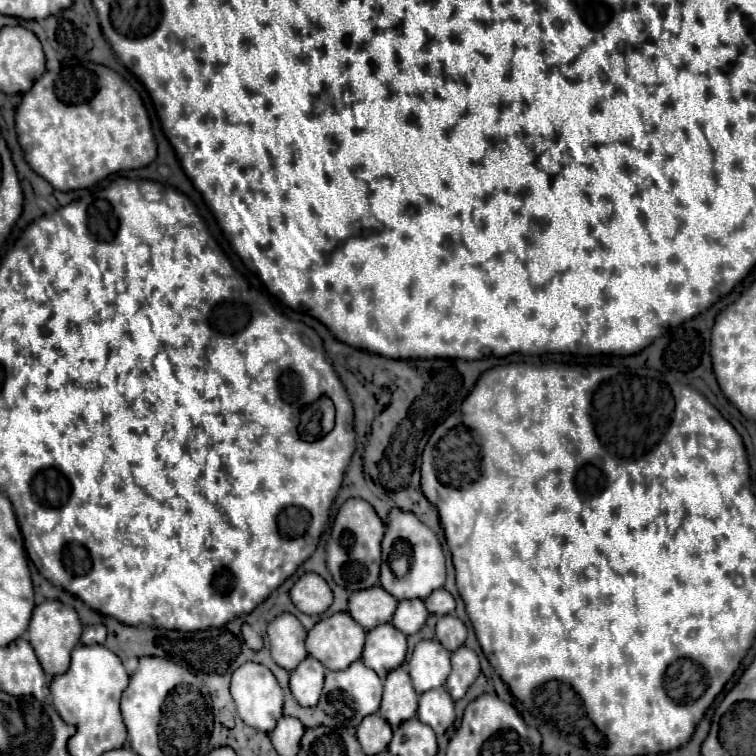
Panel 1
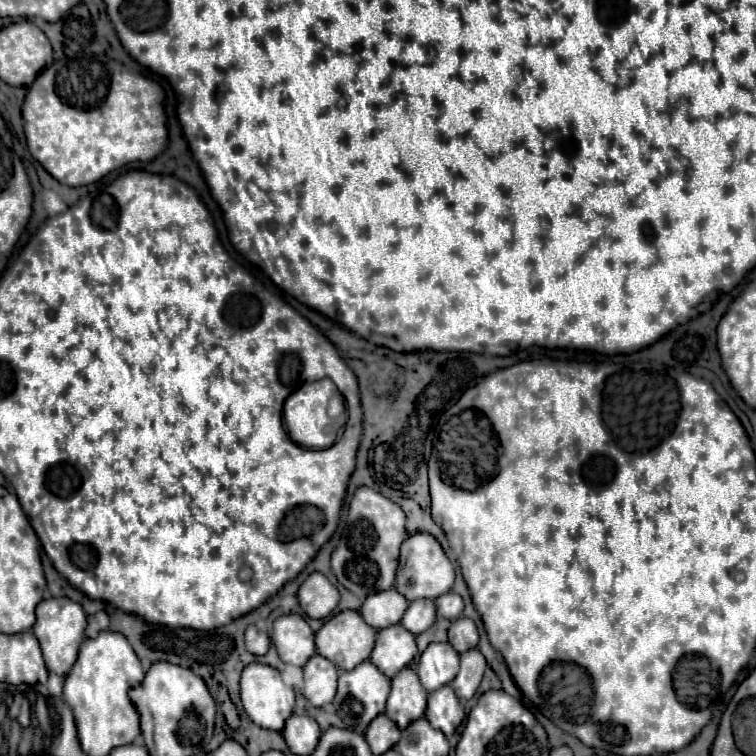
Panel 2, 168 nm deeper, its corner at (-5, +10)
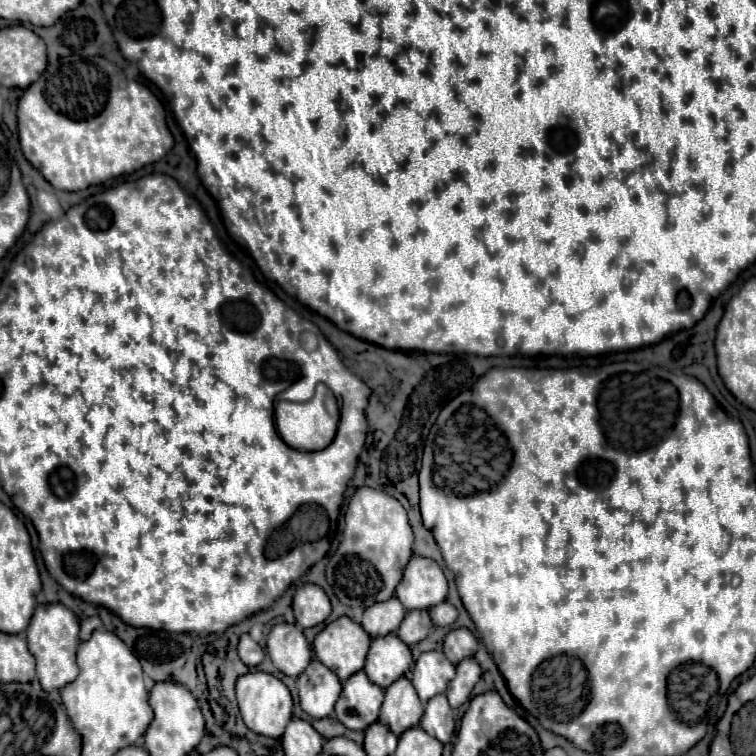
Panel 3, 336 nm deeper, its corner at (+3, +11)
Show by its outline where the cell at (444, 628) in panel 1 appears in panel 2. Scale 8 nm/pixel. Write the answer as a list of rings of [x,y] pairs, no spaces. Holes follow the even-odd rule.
[[[461,617],[451,623],[449,643],[455,647],[455,651],[463,653],[467,649],[473,649],[477,645],[477,641],[479,641],[479,635],[477,635],[477,627],[475,627],[473,619]]]

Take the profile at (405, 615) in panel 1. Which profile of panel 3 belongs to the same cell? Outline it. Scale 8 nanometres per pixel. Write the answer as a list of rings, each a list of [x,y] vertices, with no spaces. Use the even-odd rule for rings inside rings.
[[[413,610],[413,612],[407,612],[405,620],[401,622],[401,628],[397,630],[397,636],[401,636],[405,644],[415,646],[429,636],[431,628],[433,628],[433,622],[427,610]]]

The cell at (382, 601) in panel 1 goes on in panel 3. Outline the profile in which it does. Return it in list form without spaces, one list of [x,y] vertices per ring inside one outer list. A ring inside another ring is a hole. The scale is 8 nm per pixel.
[[[393,596],[387,602],[379,602],[379,604],[373,604],[371,608],[367,608],[363,614],[361,626],[365,628],[365,632],[371,638],[373,636],[387,636],[389,632],[397,632],[403,618],[405,618],[405,608]]]

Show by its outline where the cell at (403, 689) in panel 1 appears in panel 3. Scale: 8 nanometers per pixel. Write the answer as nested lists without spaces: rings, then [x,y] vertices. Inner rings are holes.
[[[401,676],[385,690],[385,700],[381,706],[379,722],[389,726],[395,736],[401,736],[405,728],[415,728],[423,716],[423,704],[413,688],[413,684]]]

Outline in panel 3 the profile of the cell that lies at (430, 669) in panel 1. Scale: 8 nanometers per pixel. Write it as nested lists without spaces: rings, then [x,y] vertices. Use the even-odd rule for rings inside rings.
[[[425,652],[419,656],[413,668],[413,686],[421,702],[431,700],[437,694],[445,694],[449,680],[455,676],[455,666],[449,664],[443,652]]]

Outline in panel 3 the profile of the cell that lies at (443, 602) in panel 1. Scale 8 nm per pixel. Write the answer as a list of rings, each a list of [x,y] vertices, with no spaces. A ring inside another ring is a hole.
[[[441,602],[429,610],[429,616],[435,626],[451,626],[457,620],[457,610],[449,602]]]

